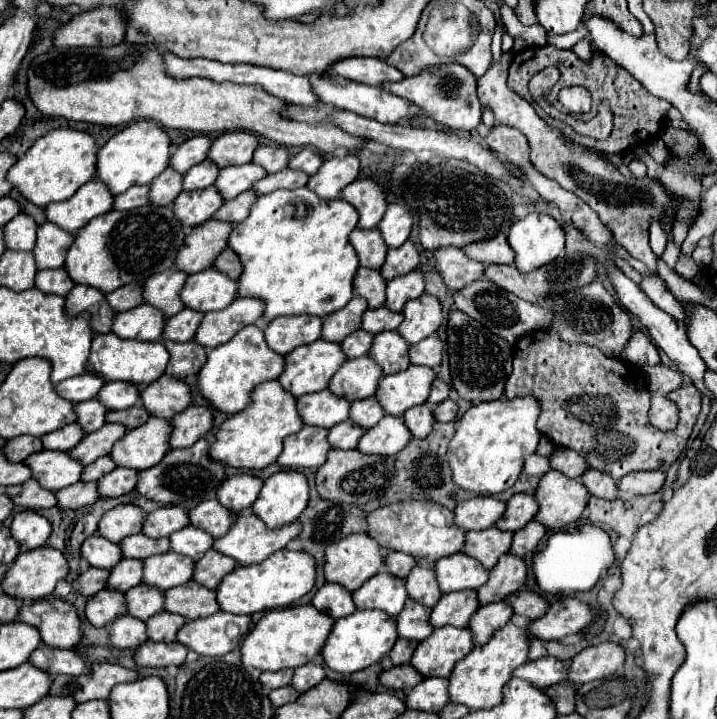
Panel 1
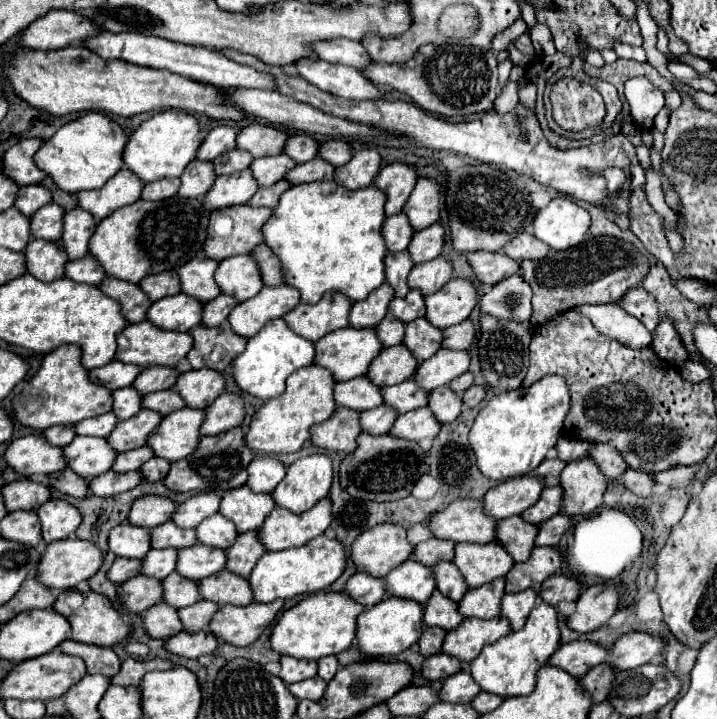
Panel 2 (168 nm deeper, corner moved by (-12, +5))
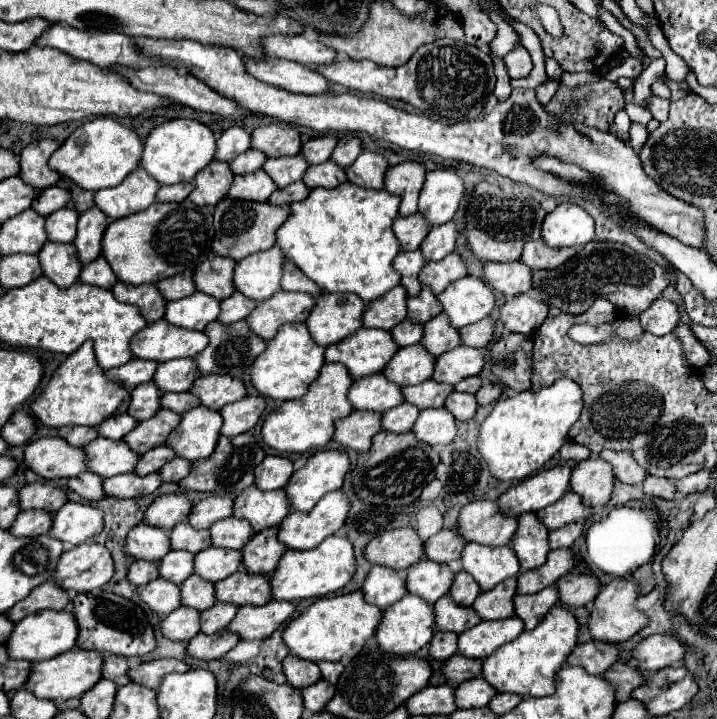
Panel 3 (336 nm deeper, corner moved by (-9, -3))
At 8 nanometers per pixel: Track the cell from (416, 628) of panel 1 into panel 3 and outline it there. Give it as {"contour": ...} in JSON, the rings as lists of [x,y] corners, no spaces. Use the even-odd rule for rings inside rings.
{"contour":[[[443,596],[435,602],[435,622],[439,630],[451,630],[451,632],[465,632],[481,622],[477,612],[473,608],[461,606],[453,602],[453,598]]]}

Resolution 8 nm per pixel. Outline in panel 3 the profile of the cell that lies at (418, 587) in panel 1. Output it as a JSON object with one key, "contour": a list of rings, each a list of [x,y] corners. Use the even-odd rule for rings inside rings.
{"contour":[[[459,572],[455,576],[455,582],[451,586],[451,592],[449,596],[457,602],[457,604],[463,604],[463,606],[471,606],[475,602],[475,598],[479,596],[481,588],[475,584],[473,576],[469,576],[469,572]]]}

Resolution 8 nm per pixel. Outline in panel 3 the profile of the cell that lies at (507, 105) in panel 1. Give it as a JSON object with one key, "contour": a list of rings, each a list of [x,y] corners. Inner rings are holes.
{"contour":[[[549,80],[549,82],[545,82],[543,86],[537,88],[537,98],[541,98],[541,102],[547,104],[547,102],[553,98],[553,94],[557,92],[557,88],[559,88],[559,82]]]}

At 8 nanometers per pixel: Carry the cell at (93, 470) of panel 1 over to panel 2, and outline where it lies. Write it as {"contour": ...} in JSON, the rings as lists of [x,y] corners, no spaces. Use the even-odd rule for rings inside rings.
{"contour":[[[148,446],[136,448],[136,450],[128,450],[128,452],[120,452],[114,460],[112,470],[114,472],[132,472],[138,470],[146,460],[152,458],[152,450]]]}

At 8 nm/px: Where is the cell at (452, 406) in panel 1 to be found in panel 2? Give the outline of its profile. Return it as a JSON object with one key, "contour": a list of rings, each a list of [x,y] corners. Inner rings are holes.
{"contour":[[[470,386],[470,388],[464,392],[464,396],[462,396],[464,406],[466,406],[466,408],[474,408],[474,406],[482,404],[486,392],[488,392],[488,388],[484,388],[484,386]]]}

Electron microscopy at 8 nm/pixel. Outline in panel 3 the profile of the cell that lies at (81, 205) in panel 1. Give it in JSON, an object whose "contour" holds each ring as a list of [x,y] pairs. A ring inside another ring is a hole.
{"contour":[[[137,168],[119,186],[99,190],[95,194],[95,204],[113,220],[125,218],[149,208],[155,202],[157,188],[159,184],[143,168]]]}

